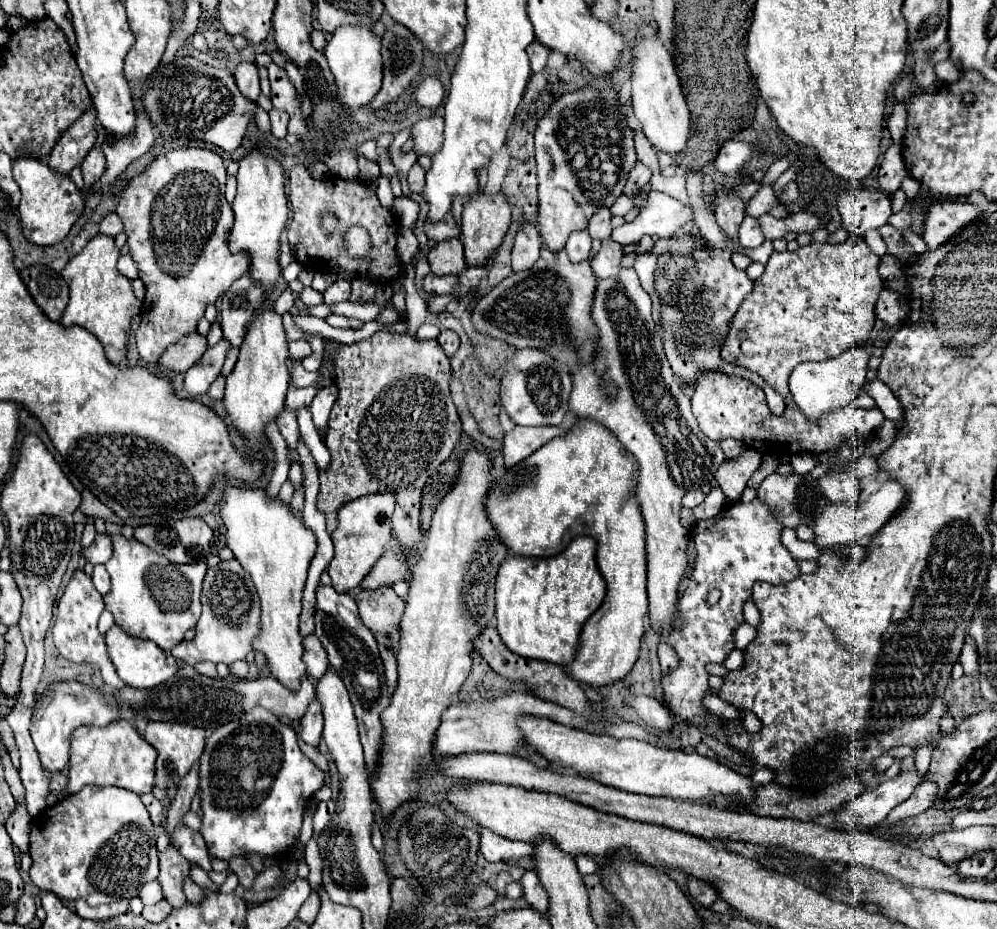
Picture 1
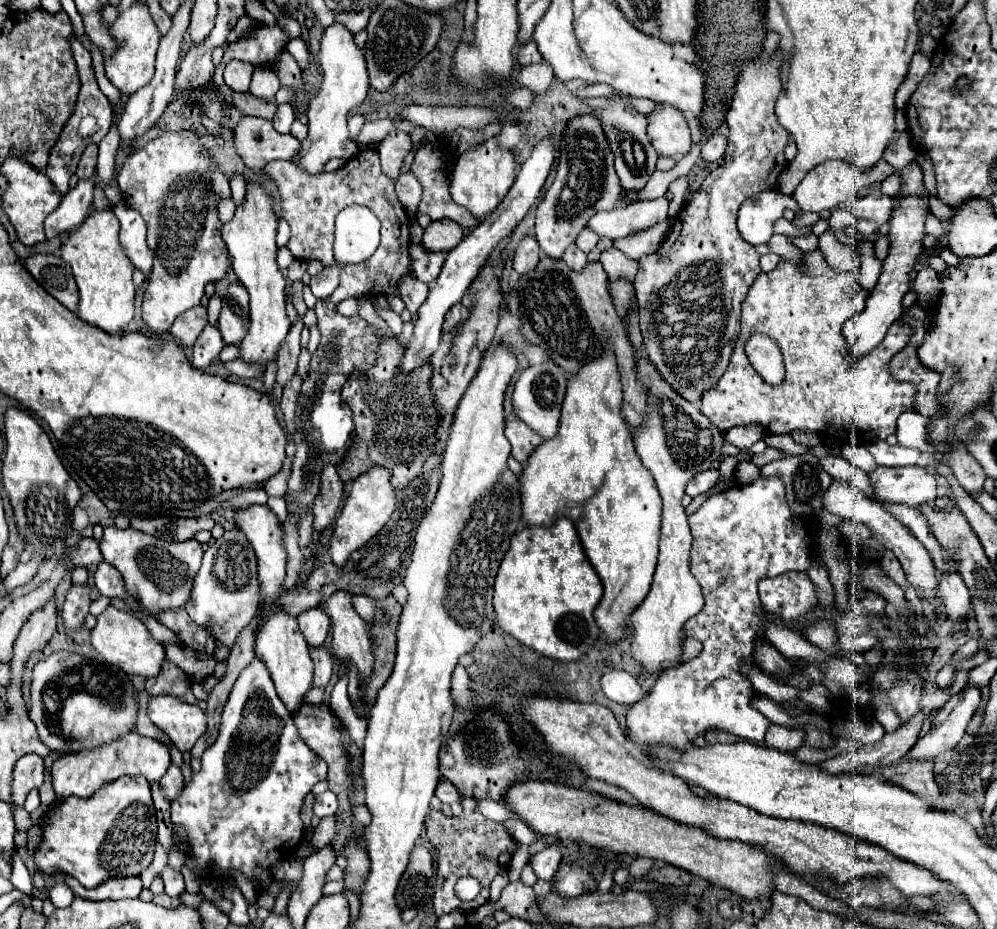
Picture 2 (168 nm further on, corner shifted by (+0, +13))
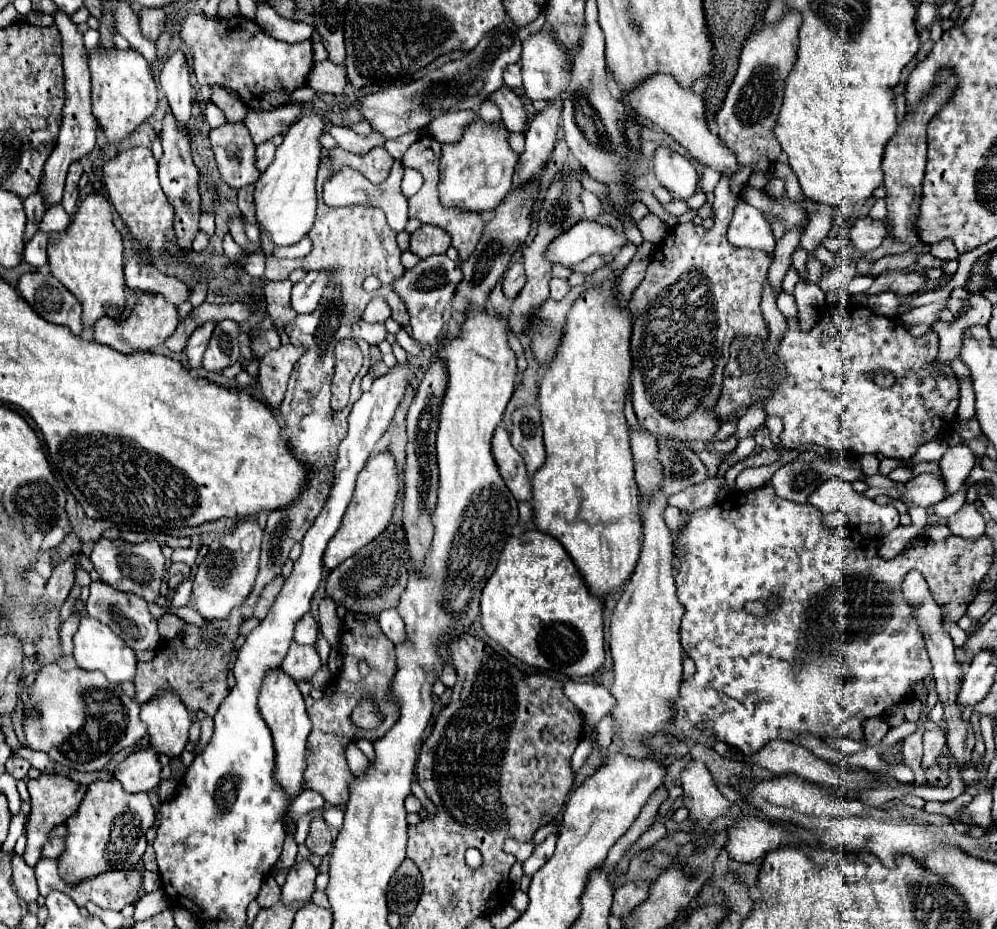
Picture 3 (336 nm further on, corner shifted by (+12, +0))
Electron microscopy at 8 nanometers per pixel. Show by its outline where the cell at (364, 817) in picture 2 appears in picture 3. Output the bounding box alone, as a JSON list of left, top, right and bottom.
[323,807,343,831]

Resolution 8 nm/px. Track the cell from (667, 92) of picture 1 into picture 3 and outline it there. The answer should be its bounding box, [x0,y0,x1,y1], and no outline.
[653,147,699,201]

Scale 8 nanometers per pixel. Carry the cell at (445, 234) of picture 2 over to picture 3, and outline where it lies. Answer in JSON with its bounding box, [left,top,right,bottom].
[411,225,451,259]

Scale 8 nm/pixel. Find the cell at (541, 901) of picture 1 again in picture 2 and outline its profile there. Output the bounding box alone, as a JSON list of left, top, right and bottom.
[529,846,563,882]

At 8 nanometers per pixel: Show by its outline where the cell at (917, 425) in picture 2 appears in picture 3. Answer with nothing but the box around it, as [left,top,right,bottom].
[939,445,975,495]

